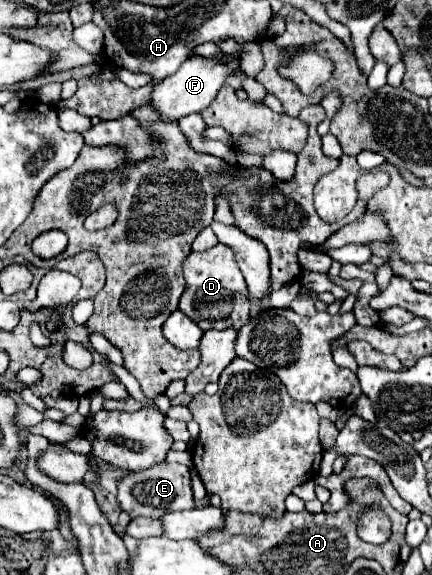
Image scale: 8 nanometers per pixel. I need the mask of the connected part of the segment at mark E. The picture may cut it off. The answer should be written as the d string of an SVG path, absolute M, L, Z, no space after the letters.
M160 462L146 470L130 472L122 480L118 480L118 502L120 502L122 510L126 510L132 518L136 518L136 516L160 518L164 512L194 508L190 470L184 464Z

